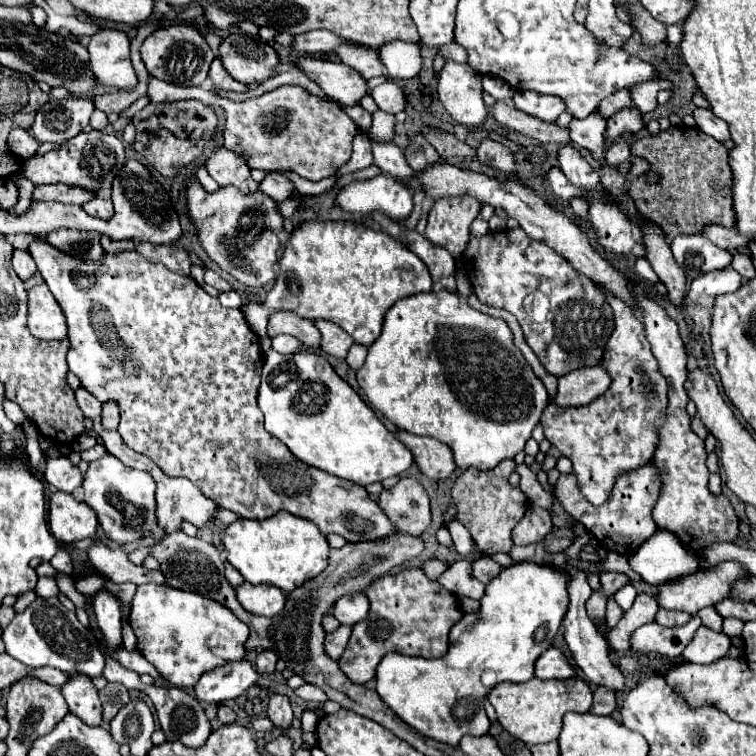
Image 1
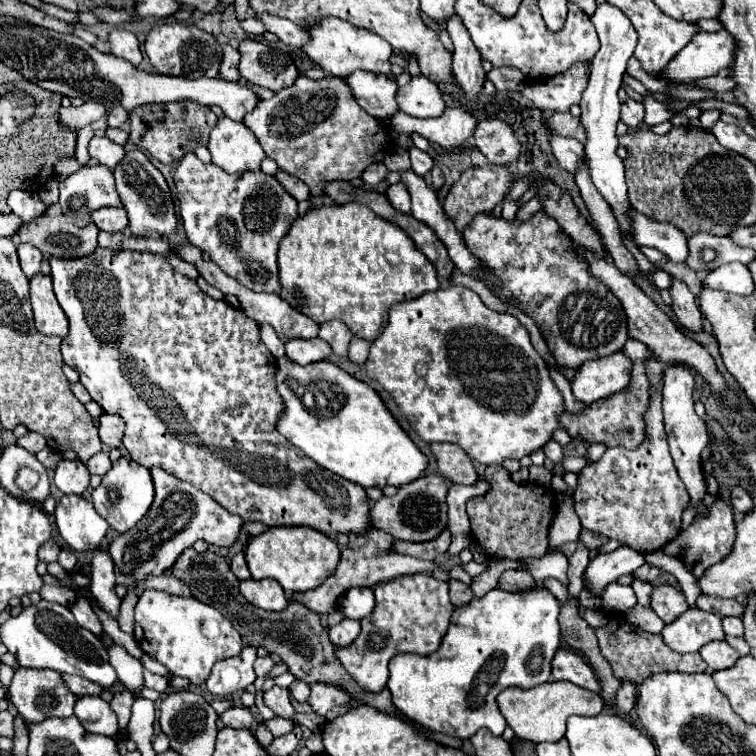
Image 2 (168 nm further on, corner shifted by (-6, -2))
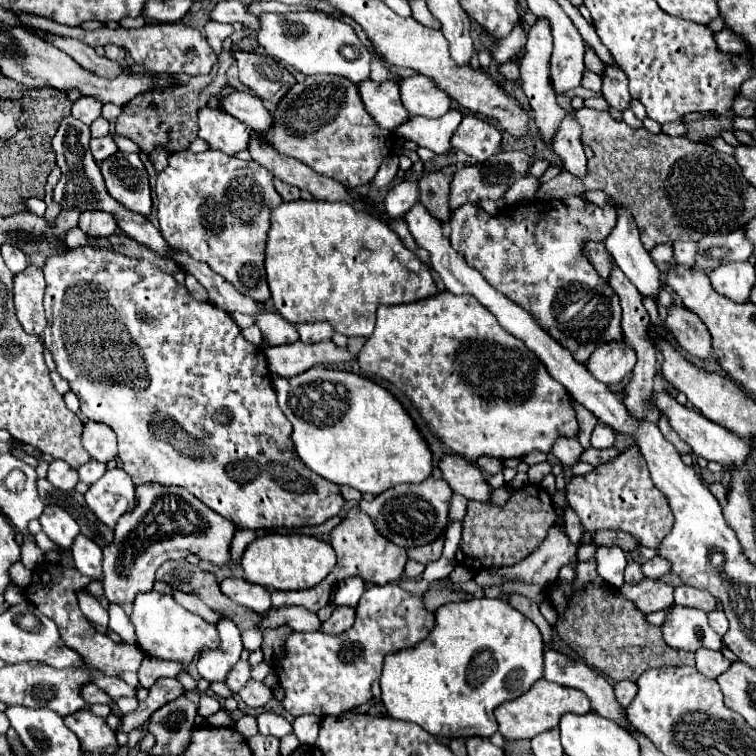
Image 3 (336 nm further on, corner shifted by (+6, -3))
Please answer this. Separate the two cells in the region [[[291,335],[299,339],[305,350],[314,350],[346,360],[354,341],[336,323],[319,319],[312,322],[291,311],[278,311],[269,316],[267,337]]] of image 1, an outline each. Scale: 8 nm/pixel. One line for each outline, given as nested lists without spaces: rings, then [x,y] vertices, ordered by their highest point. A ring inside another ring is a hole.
[[[278,311],[269,316],[267,337],[275,335],[291,335],[299,339],[305,350],[314,350],[321,353],[322,334],[318,331],[315,322],[303,319],[291,311]]]
[[[319,319],[315,322],[322,334],[321,353],[333,355],[336,359],[346,360],[348,350],[354,341],[336,323]]]

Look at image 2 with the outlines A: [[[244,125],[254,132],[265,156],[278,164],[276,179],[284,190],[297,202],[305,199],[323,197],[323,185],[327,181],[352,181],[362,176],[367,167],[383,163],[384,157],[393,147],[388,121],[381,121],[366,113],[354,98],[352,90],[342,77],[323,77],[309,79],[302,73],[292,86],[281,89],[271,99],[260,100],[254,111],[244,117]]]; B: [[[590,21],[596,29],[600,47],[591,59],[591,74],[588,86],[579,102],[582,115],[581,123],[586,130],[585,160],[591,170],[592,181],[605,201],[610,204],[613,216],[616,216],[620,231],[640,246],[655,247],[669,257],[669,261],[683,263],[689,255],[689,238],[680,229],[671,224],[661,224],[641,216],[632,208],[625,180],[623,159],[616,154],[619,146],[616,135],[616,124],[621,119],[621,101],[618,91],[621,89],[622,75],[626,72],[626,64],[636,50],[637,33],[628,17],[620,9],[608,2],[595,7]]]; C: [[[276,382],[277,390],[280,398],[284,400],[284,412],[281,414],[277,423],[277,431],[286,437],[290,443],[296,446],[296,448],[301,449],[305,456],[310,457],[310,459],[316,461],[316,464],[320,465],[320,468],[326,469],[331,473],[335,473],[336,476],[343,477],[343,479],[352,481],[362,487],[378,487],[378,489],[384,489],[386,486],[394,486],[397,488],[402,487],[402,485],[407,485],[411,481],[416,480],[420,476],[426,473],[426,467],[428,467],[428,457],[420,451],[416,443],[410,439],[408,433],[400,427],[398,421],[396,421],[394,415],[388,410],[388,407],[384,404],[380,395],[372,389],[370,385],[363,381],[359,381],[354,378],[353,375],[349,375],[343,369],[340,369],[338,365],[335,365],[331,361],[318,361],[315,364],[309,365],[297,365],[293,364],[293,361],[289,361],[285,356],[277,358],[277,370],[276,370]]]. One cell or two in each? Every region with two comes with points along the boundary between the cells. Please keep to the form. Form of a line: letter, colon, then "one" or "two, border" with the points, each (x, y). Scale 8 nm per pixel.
A: two, border (279, 170), (289, 172), (299, 178), (309, 188), (312, 197)
B: two, border (632, 208), (629, 213), (633, 219), (632, 229), (635, 240)
C: one

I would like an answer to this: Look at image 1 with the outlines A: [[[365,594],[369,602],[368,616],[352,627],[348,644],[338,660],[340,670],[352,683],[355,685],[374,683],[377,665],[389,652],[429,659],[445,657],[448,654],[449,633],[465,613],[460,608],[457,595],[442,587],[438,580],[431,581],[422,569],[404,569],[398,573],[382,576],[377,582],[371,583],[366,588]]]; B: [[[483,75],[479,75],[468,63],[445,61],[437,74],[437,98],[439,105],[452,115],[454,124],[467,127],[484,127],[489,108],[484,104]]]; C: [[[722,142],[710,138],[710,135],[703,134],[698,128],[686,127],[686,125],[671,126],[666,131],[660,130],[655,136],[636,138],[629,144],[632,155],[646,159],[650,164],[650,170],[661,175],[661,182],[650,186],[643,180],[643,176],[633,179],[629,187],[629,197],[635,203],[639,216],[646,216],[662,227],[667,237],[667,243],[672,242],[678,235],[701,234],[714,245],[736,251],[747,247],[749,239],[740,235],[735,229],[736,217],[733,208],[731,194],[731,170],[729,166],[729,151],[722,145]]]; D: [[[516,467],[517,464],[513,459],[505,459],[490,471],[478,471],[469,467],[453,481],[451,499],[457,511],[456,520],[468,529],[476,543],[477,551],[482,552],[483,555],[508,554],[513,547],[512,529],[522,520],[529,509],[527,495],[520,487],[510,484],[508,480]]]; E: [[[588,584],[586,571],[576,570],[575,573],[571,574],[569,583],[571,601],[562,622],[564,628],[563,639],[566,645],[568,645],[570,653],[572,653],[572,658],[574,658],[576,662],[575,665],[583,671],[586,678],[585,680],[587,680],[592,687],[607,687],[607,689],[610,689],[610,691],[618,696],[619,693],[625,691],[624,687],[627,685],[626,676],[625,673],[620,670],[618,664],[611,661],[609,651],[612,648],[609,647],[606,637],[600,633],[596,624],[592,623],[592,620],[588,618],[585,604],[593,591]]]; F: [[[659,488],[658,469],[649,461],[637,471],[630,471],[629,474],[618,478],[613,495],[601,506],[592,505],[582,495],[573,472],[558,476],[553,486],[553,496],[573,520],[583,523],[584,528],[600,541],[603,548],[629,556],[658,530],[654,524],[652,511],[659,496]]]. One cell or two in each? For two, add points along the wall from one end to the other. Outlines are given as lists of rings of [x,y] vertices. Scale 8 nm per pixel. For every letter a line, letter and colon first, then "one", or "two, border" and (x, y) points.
A: one
B: one
C: two, border (734, 227), (711, 223), (707, 224), (700, 231), (701, 233)
D: one
E: one
F: one

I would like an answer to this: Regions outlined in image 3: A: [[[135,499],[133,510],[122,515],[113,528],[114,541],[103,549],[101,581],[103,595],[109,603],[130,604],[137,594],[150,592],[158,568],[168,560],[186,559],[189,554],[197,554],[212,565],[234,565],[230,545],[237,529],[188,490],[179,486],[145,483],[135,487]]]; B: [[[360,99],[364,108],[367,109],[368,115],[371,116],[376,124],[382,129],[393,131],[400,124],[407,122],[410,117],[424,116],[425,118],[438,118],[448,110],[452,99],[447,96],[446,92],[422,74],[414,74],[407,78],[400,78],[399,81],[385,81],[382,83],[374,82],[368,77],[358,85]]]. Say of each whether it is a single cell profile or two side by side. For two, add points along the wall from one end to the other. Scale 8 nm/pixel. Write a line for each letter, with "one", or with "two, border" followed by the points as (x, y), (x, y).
A: one
B: two, border (396, 82), (399, 89), (399, 100), (411, 116)

